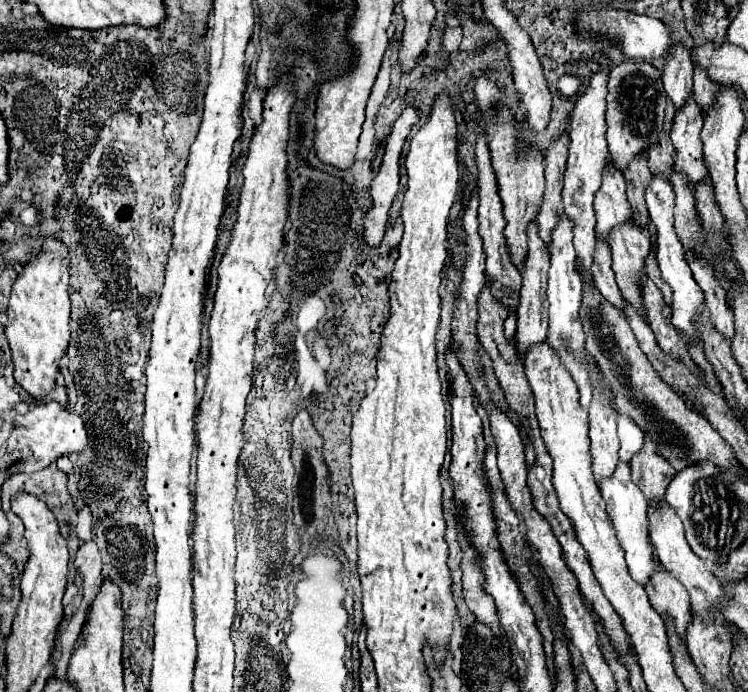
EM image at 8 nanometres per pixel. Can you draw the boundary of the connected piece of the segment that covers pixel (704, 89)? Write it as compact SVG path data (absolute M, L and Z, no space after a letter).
M695 66L695 76L693 76L693 100L701 106L703 112L709 112L709 108L717 102L719 88L707 74L705 70L699 70Z

